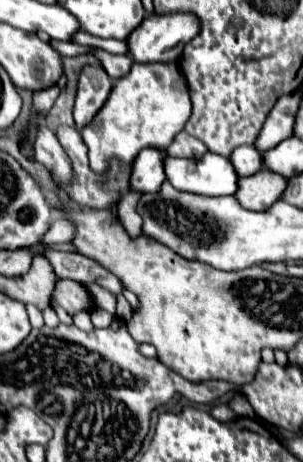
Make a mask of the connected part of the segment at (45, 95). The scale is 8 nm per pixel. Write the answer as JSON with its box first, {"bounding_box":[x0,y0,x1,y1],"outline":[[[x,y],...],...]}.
{"bounding_box":[33,84,59,116],"outline":[[[57,84],[49,86],[45,90],[33,92],[33,110],[37,112],[37,116],[45,116],[51,110],[51,106],[55,104],[57,96],[59,96],[59,86]]]}

